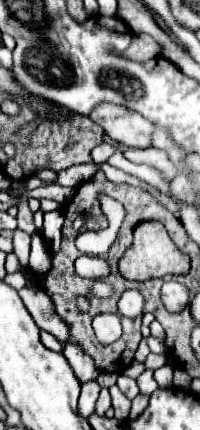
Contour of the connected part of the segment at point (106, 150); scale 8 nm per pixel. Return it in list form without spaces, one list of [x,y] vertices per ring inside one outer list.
[[[103,142],[91,151],[91,157],[95,163],[100,164],[107,162],[116,151],[117,149],[114,146]]]

